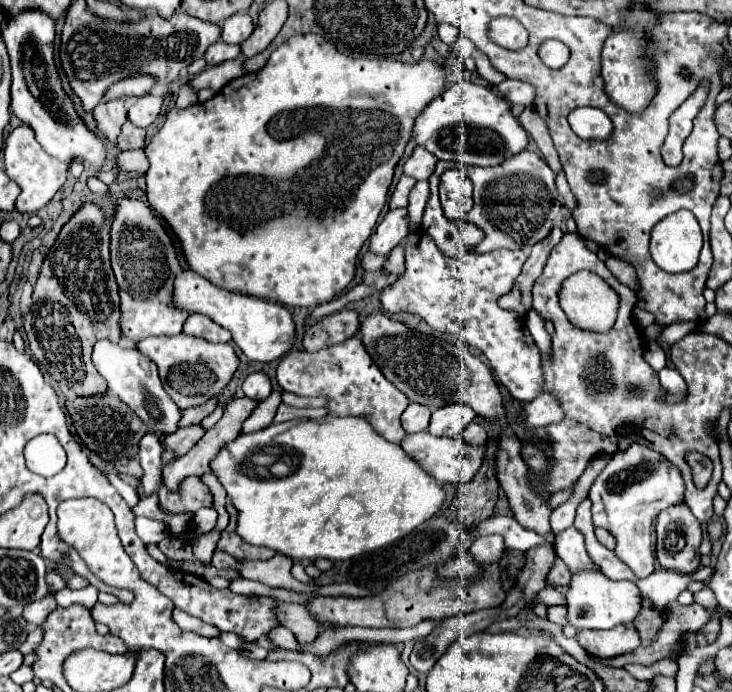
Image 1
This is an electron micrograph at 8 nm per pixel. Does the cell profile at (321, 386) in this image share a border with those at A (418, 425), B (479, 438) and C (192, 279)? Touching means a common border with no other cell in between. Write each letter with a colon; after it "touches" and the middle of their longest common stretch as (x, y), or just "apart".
A: touches (400, 419)
B: apart
C: touches (285, 354)

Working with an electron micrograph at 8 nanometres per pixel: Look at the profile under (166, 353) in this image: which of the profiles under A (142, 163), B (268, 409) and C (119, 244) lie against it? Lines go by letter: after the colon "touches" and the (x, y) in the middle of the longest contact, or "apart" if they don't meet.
A: apart
B: apart
C: touches (157, 335)

